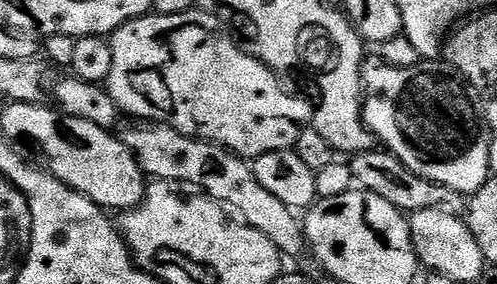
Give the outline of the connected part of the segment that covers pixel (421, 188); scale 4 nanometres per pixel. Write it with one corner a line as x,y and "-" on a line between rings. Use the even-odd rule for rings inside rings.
386,151
357,153
350,158
349,164
358,188
389,199
389,203
393,203
393,207
403,210
404,214
410,215
426,209
444,209
460,215
467,212
468,202
465,200
464,194
453,191
444,185
433,183
429,179
409,171
409,167
405,167
405,163
398,161
391,153

